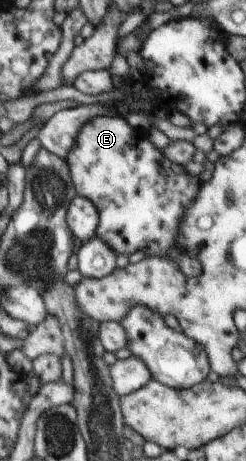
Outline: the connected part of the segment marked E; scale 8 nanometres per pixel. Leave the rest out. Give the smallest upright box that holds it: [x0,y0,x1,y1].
[66,117,200,277]

